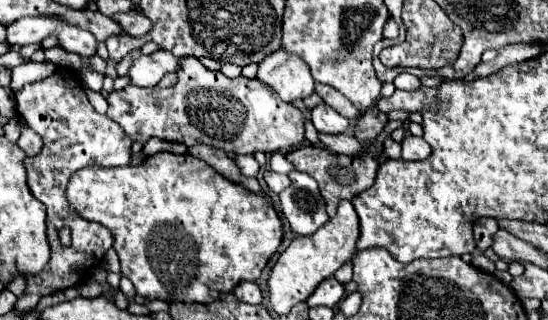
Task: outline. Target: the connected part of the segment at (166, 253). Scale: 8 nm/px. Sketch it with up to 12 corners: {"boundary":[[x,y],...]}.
{"boundary":[[190,154],[86,166],[66,200],[146,300],[218,300],[282,242]]}

